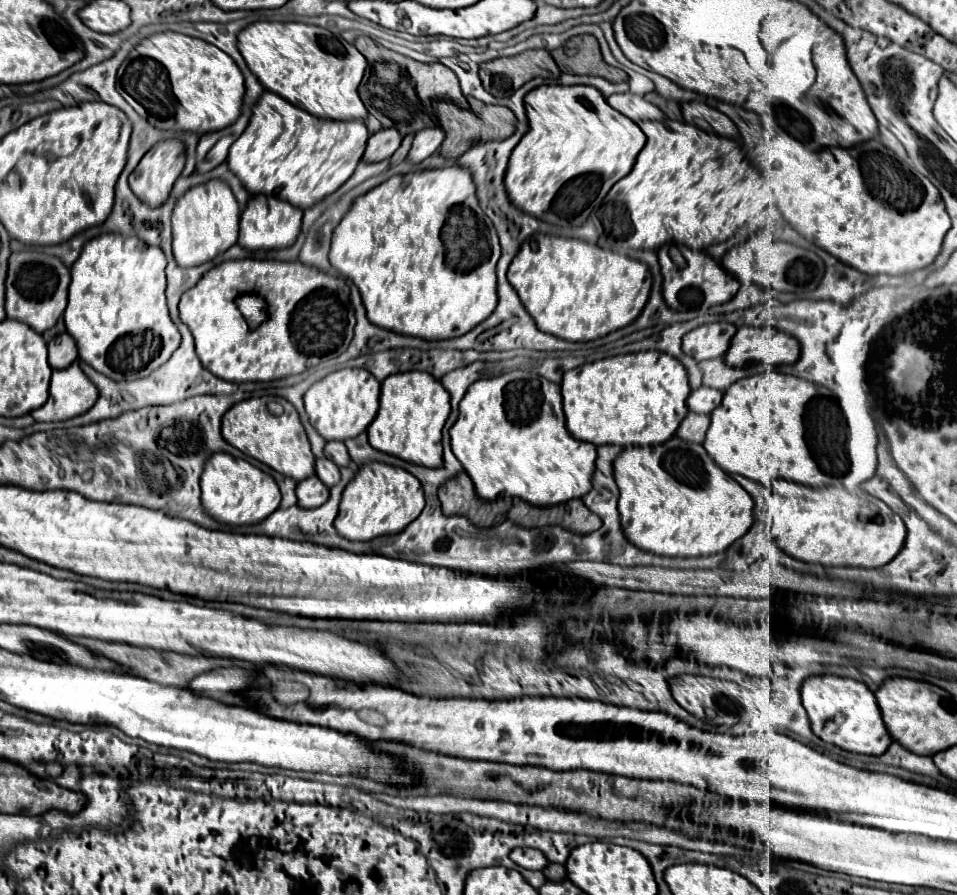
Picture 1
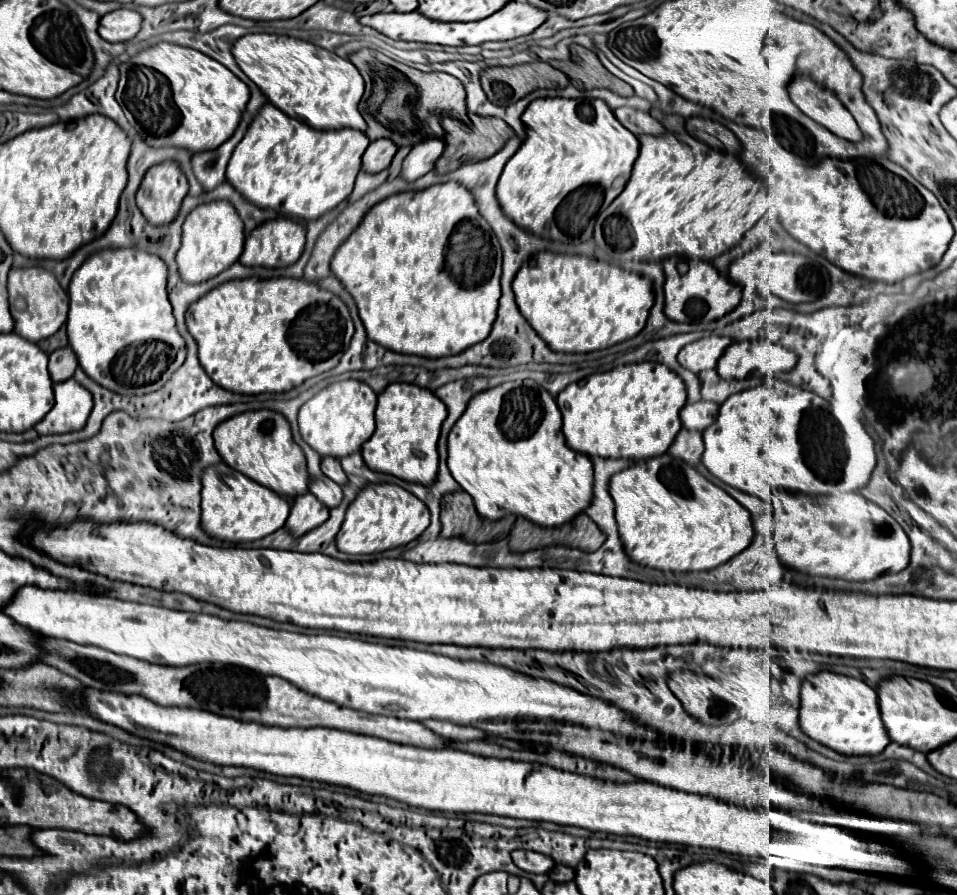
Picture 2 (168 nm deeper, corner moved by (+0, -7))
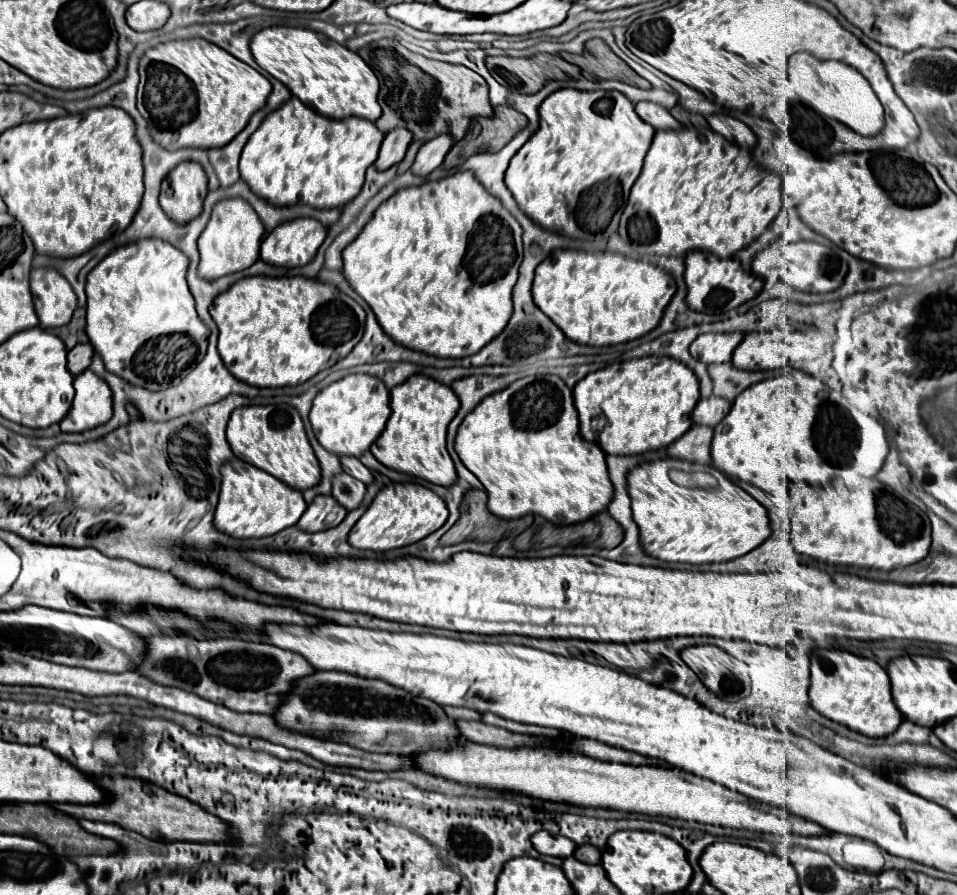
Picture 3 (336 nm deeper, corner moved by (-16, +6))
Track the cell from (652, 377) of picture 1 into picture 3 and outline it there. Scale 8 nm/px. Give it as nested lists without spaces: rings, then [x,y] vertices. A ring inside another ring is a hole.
[[[658,355],[630,359],[620,365],[610,365],[606,369],[588,373],[574,387],[574,405],[580,417],[580,435],[590,443],[600,445],[600,449],[608,455],[636,455],[650,449],[668,447],[692,427],[692,409],[696,407],[698,399],[698,379],[694,371],[678,359]]]

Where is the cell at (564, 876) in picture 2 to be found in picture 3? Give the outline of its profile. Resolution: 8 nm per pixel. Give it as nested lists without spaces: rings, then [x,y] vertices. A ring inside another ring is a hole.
[[[580,845],[574,851],[574,857],[582,863],[600,863],[600,851],[592,845]]]

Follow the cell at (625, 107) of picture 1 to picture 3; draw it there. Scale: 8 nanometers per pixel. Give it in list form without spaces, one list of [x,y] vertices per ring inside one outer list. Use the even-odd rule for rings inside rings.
[[[640,101],[636,103],[636,113],[654,129],[682,129],[682,125],[668,113],[668,109],[664,109],[658,103]]]

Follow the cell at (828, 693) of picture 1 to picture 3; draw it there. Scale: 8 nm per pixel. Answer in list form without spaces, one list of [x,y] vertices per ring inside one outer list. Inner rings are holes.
[[[814,649],[810,659],[810,705],[820,715],[868,737],[886,737],[900,727],[904,717],[892,701],[888,673],[876,661],[836,649]]]

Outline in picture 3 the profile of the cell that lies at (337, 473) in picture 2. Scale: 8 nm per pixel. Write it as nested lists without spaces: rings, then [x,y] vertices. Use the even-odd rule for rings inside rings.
[[[342,455],[340,457],[340,461],[342,461],[342,469],[346,471],[346,473],[350,473],[352,477],[356,477],[356,479],[360,479],[362,483],[372,483],[372,473],[358,461],[358,457],[350,457],[350,455]]]

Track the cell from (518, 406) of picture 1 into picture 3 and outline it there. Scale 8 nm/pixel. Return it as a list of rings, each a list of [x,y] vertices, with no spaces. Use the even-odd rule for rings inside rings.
[[[556,375],[522,377],[506,389],[488,395],[488,399],[476,405],[458,427],[454,449],[462,463],[484,485],[488,509],[502,519],[518,519],[532,513],[558,525],[570,525],[604,511],[614,493],[606,471],[606,455],[600,447],[582,439],[572,389]]]

